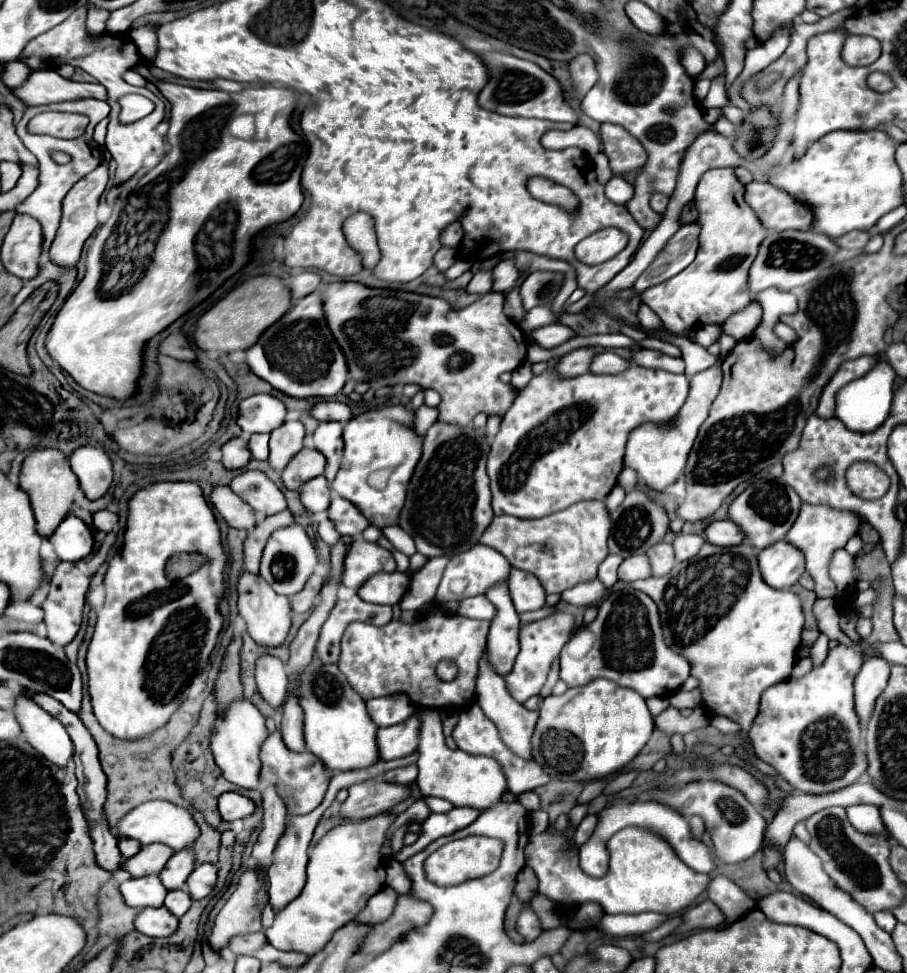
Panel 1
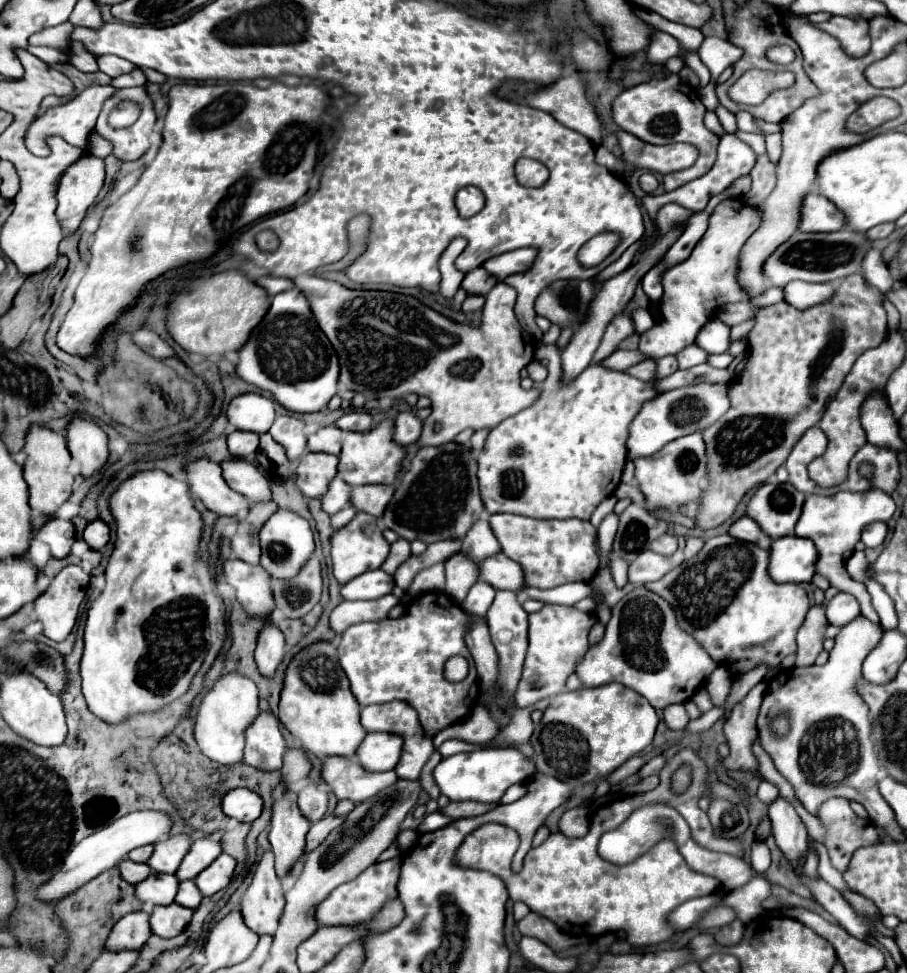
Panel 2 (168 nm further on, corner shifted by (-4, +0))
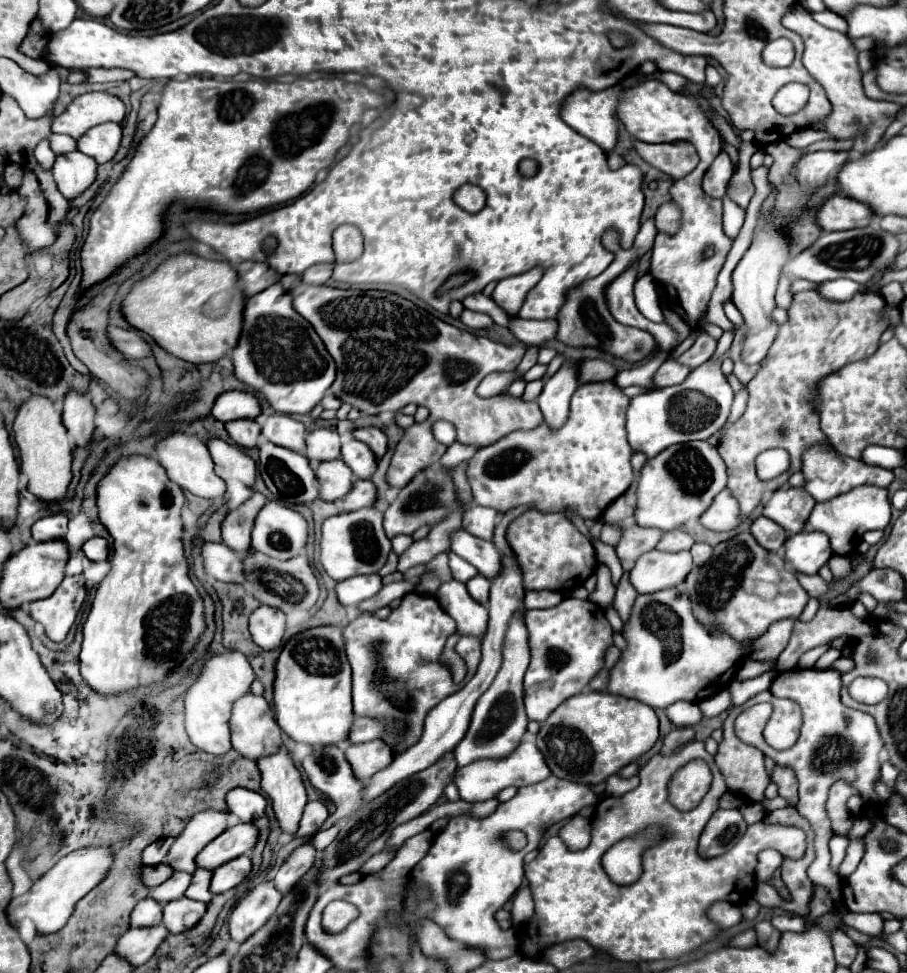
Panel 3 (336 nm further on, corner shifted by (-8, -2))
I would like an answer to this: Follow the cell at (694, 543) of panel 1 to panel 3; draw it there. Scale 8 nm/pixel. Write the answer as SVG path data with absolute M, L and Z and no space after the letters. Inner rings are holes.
M694 543L690 553L692 553L692 559L694 559L694 565L704 565L712 555L712 547L708 543Z

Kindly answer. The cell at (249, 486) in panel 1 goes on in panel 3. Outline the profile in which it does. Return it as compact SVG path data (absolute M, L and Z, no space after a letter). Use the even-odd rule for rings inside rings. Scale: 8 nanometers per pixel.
M220 439L208 441L208 451L216 465L216 475L224 481L240 481L246 487L256 483L256 463L236 445L230 445Z

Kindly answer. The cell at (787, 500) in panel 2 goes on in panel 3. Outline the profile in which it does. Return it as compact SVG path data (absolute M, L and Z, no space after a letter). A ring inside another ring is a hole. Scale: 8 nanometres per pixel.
M780 487L772 493L768 503L764 505L762 515L776 521L790 535L794 535L804 529L804 523L806 523L814 505L816 505L816 501L812 501L812 497L804 489Z

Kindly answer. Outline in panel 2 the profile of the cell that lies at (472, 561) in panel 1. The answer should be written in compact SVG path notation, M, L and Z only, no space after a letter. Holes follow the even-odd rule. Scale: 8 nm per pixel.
M486 519L474 521L462 539L462 553L478 563L480 559L484 559L484 555L496 555L496 551L500 551L500 543L492 533L490 523Z

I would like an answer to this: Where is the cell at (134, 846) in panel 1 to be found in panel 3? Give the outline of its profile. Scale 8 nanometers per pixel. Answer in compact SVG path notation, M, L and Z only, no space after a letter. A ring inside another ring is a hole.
M164 837L164 839L158 839L154 843L150 843L144 851L142 851L142 863L144 865L160 865L172 845L172 837Z

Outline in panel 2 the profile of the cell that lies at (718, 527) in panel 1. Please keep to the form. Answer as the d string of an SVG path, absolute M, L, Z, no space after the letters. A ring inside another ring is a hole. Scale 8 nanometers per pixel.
M742 517L738 519L732 527L730 527L730 535L740 539L740 541L748 541L748 543L754 543L762 549L770 549L772 545L772 539L760 529L760 525L752 519L752 517Z

